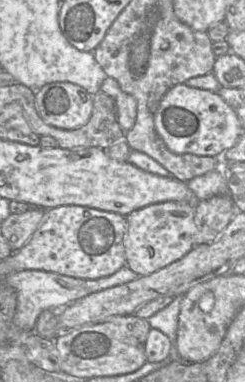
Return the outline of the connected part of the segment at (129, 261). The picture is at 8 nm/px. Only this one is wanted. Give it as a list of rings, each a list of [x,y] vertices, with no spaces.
[[[168,201],[148,205],[131,212],[126,216],[127,234],[124,243],[126,258],[125,266],[139,275],[139,277],[146,276],[185,256],[194,248],[195,208],[196,205],[191,205],[186,202]]]

